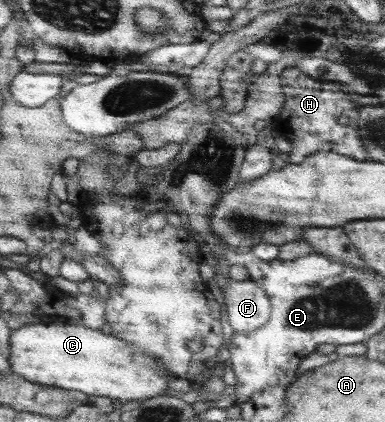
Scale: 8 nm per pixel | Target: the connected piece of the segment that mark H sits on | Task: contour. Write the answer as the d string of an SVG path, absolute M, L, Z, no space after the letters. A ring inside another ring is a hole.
M291 66L281 73L281 85L285 103L273 119L273 123L279 135L292 147L289 152L291 163L299 165L307 160L309 155L317 152L340 153L352 157L355 161L366 159L363 144L357 134L358 108L353 105L353 93L343 91L343 85L339 82L318 80ZM341 117L348 117L347 125L339 123Z

